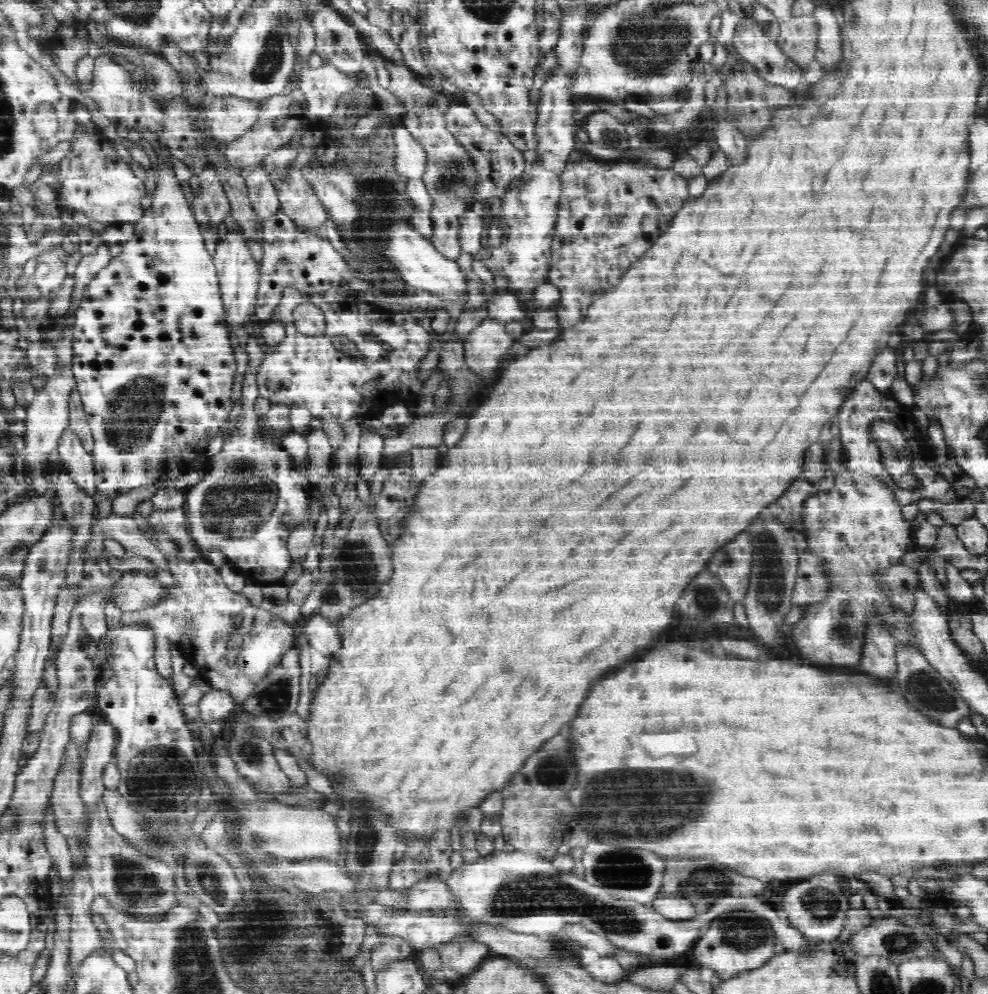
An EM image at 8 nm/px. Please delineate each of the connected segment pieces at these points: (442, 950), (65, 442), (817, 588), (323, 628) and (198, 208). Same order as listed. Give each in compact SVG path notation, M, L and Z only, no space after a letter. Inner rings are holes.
M452 942L435 947L435 955L444 967L452 969L459 975L472 974L484 961L488 959L488 948L477 942Z
M66 429L57 444L59 458L71 483L84 493L84 496L94 500L98 497L98 479L94 455L86 450L82 440L73 430Z
M800 554L800 566L796 575L790 603L806 606L820 602L826 594L827 581L823 576L822 567L818 558L810 558L811 554Z
M314 614L296 626L308 640L308 652L312 660L311 673L316 674L324 670L328 654L339 648L338 630L335 624L324 616Z
M208 166L198 176L198 188L191 190L192 214L204 228L218 228L231 215L231 206L216 173Z

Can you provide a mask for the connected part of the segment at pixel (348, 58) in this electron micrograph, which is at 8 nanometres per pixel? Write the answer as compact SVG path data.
M317 7L312 20L315 32L315 49L322 60L332 63L346 74L360 71L364 58L368 56L365 48L365 39L358 31L358 28L349 21L346 16L338 13L336 7Z

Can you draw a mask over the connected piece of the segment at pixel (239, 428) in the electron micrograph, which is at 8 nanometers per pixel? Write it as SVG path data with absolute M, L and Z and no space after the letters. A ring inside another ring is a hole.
M250 337L244 346L249 363L242 388L240 412L233 429L229 429L224 436L221 451L211 459L203 460L204 478L188 489L184 507L188 532L198 552L208 556L210 550L220 550L232 566L248 572L248 578L260 580L260 584L276 584L284 578L293 562L287 549L290 534L300 526L315 528L317 525L314 484L310 482L310 459L307 456L296 464L289 450L272 446L262 435L256 412L258 392L254 374L263 360L264 352L255 337Z

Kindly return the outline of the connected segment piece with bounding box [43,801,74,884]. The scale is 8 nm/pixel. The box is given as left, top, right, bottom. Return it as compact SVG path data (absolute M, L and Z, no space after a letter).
M49 801L45 810L45 843L50 856L54 858L52 862L56 862L56 866L60 866L58 871L62 879L62 883L71 880L73 871L71 868L71 858L69 846L64 834L58 829L56 823L56 811L54 811L54 801Z

